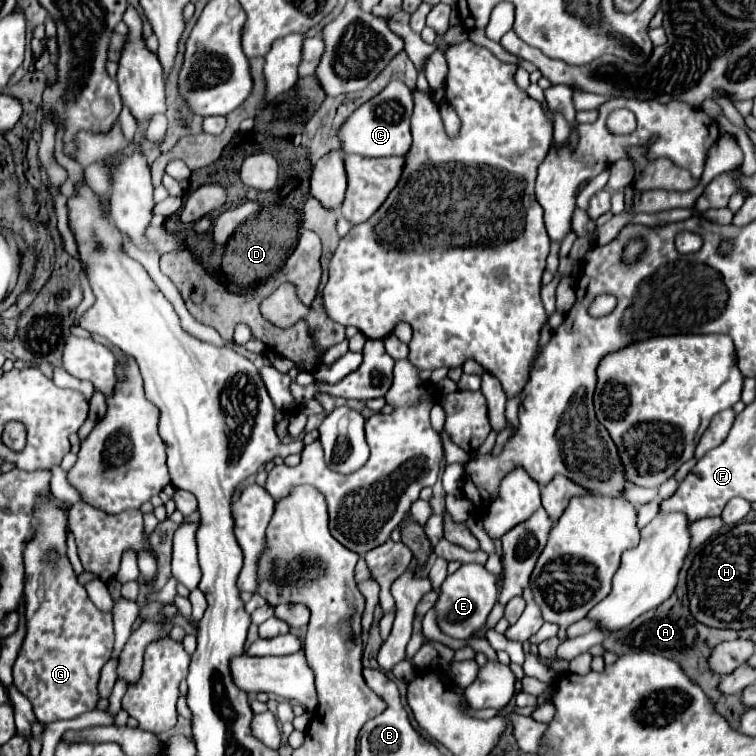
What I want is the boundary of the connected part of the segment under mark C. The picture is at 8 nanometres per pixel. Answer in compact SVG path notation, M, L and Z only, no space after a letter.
M398 81L386 85L386 89L356 109L350 119L340 127L342 149L344 153L354 153L362 157L404 157L410 151L412 135L410 135L410 115L414 111L412 91Z

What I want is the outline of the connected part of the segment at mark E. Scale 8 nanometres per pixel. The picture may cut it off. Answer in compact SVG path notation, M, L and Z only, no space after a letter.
M466 563L456 573L448 575L446 581L440 587L440 597L434 605L438 627L444 635L450 635L454 639L468 639L476 631L480 631L486 625L486 619L498 601L498 589L496 579L492 573L488 573L478 563Z

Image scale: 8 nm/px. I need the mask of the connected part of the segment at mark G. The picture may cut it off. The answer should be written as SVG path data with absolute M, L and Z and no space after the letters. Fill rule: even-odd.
M54 497L36 507L34 527L38 527L36 537L26 545L24 567L26 567L26 585L24 585L24 607L26 607L26 637L22 649L14 661L14 687L32 703L34 715L40 723L52 723L60 719L76 719L86 711L96 709L98 705L98 681L100 671L110 661L114 651L114 625L112 613L100 611L88 597L86 589L78 583L72 565L66 557L66 517L60 509L60 501ZM56 549L60 553L58 565L44 563L46 551Z

